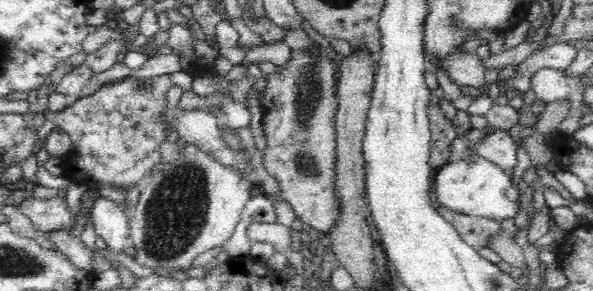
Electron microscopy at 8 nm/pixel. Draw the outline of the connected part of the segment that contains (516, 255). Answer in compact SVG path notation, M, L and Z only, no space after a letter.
M513 219L503 220L501 223L501 232L497 236L491 238L489 247L495 251L503 259L509 263L515 270L516 274L520 274L519 270L526 264L523 250L514 241L516 234L516 226Z

